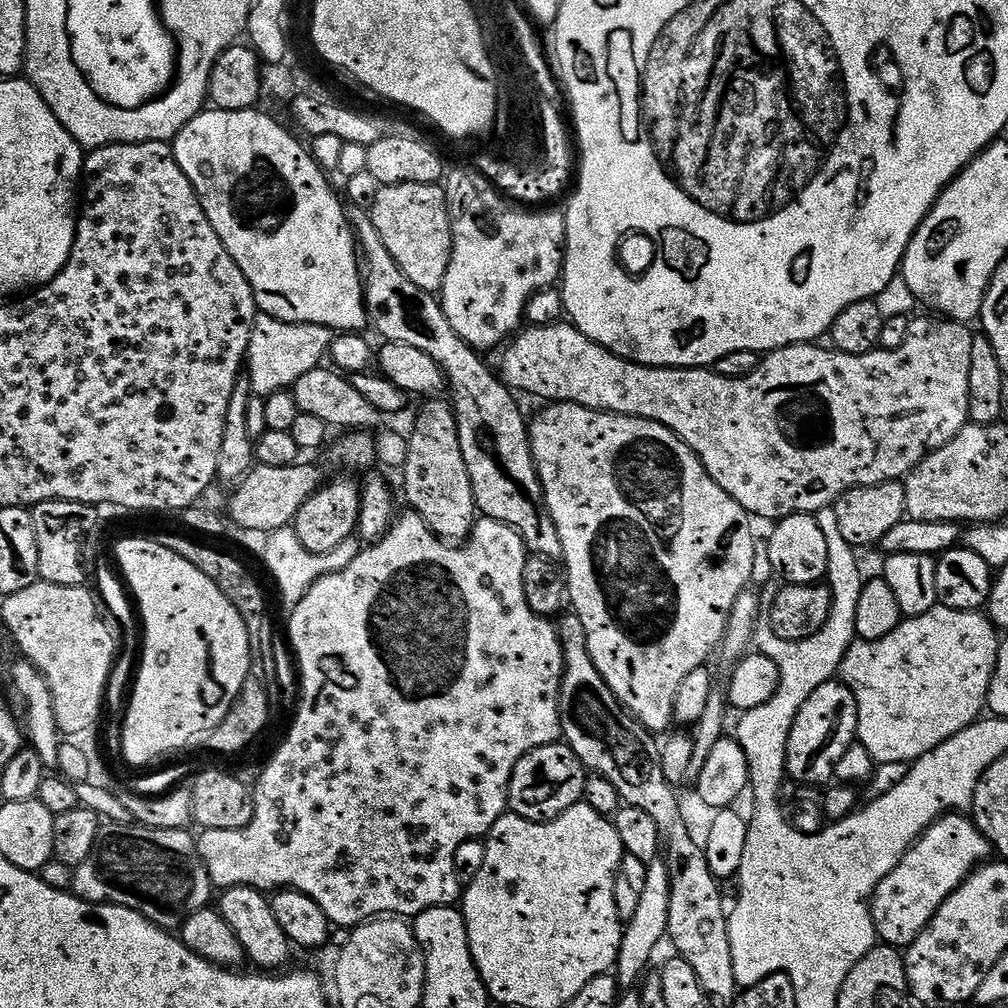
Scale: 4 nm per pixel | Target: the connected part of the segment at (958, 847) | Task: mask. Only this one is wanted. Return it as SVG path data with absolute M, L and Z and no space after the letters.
M948 814L932 823L902 854L902 858L878 882L870 907L877 937L893 948L905 949L928 925L934 910L962 883L977 864L989 859L990 845L964 814Z

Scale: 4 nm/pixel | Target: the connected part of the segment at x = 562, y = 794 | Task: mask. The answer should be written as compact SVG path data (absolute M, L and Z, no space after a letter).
M563 742L534 746L518 762L514 762L514 770L508 783L507 807L527 820L549 820L571 804L581 803L584 794L584 764Z

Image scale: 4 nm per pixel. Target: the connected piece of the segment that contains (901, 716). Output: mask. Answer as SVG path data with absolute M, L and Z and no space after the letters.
M936 604L930 610L926 610L917 616L903 617L900 624L894 626L894 630L890 630L890 634L882 634L882 638L874 638L873 640L862 640L857 638L853 640L852 645L846 650L846 654L842 654L842 662L838 669L838 679L840 683L847 686L850 690L850 694L854 694L854 702L856 703L856 709L858 710L856 740L868 751L873 762L877 765L907 765L909 762L917 760L922 754L926 754L926 750L938 746L938 742L950 738L950 734L962 730L967 724L970 724L973 720L977 719L977 717L981 715L982 709L986 704L988 687L990 686L990 678L992 677L992 671L994 670L994 662L996 661L1000 641L1001 637L998 635L996 625L988 619L983 611L954 610L950 606L942 606L941 604Z

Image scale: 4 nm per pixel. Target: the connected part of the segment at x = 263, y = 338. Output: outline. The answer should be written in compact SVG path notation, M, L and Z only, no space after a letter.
M261 311L254 315L244 346L244 362L251 393L256 396L265 397L291 387L304 372L321 363L334 337L333 329L318 323L288 323Z

